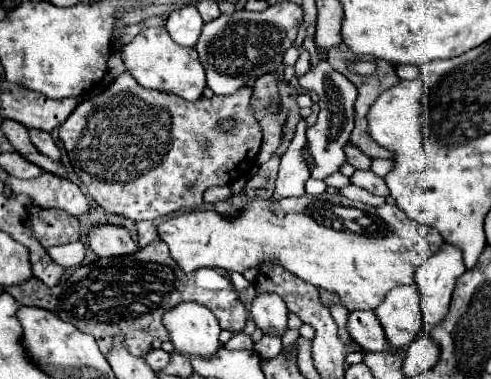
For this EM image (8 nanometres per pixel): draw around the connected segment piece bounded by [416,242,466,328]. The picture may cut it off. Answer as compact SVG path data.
M444 242L438 254L432 254L422 266L418 266L416 284L420 290L422 322L426 328L432 328L448 314L450 296L464 270L462 250L450 242Z

